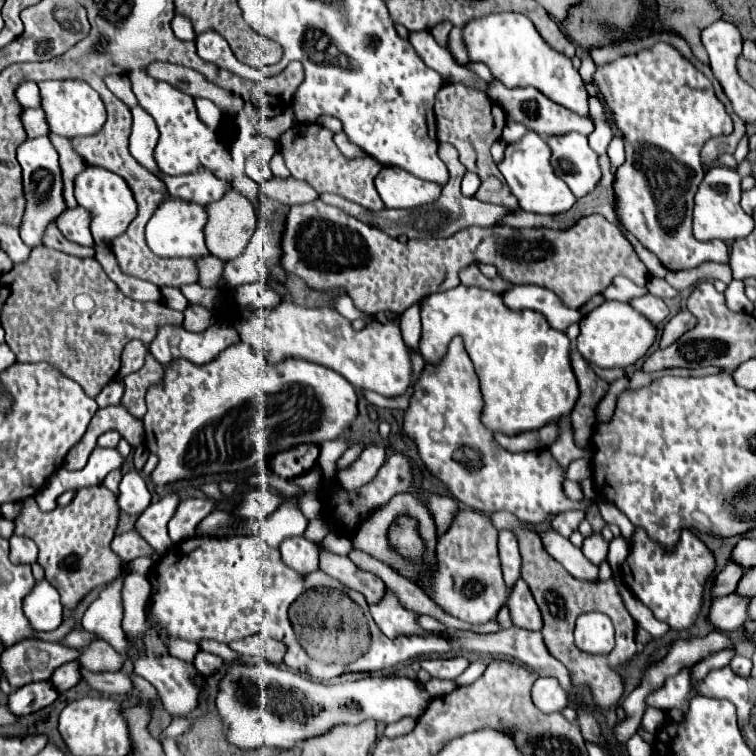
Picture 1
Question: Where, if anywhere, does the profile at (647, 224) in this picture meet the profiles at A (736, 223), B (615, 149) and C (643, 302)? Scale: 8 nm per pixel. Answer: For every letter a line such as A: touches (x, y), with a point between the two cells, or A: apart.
A: touches (692, 218)
B: touches (624, 152)
C: apart

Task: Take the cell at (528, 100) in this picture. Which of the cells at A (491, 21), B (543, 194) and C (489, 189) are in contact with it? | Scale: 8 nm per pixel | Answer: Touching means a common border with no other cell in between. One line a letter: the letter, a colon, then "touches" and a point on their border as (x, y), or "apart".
A: touches (552, 100)
B: touches (537, 133)
C: touches (497, 103)

